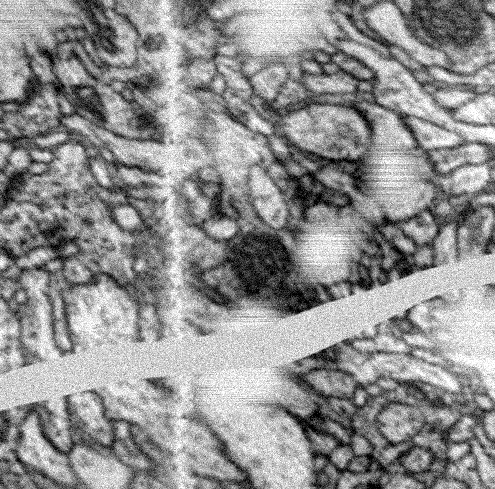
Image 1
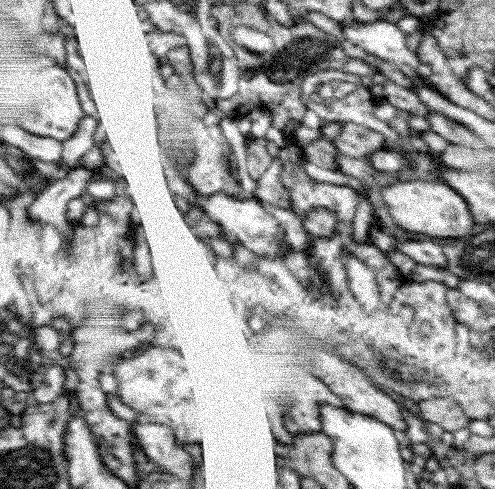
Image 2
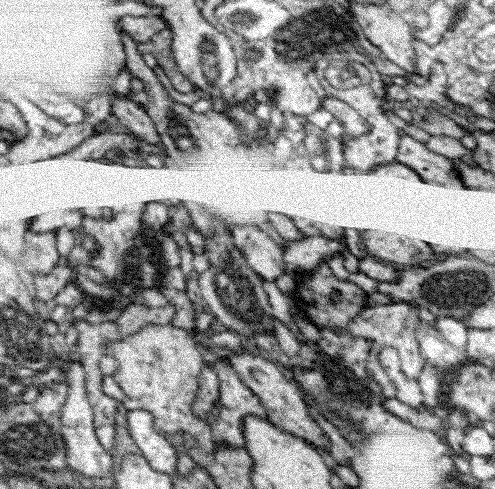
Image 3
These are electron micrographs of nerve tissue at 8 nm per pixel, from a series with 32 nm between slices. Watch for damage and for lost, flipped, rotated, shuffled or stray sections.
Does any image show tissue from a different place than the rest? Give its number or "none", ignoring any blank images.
none

